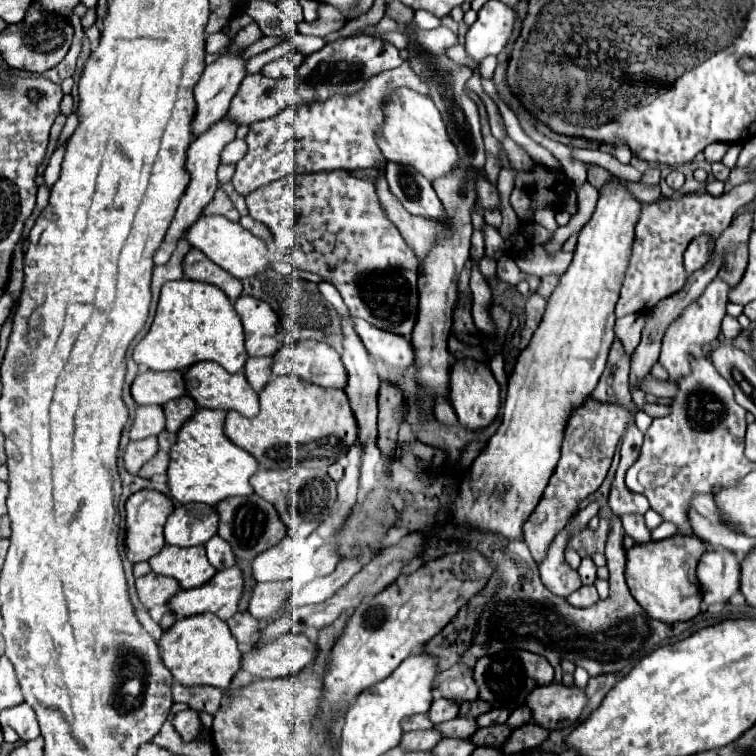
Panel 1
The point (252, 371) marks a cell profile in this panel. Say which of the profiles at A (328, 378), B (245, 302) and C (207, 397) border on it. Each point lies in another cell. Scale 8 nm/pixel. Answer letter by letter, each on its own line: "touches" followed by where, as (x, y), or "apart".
A: touches (270, 368)
B: touches (259, 356)
C: touches (248, 382)

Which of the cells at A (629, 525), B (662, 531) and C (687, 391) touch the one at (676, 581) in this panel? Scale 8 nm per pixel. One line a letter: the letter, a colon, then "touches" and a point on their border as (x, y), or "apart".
A: touches (644, 542)
B: touches (664, 537)
C: touches (684, 534)

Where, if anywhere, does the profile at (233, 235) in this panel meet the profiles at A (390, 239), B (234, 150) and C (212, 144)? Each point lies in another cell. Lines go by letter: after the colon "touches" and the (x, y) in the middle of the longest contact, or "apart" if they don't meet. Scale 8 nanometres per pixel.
A: touches (269, 250)
B: apart
C: touches (190, 225)

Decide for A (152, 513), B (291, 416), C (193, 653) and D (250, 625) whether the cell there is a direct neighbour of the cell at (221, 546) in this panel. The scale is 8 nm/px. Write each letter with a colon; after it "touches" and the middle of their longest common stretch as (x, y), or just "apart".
A: apart
B: apart
C: apart
D: apart

